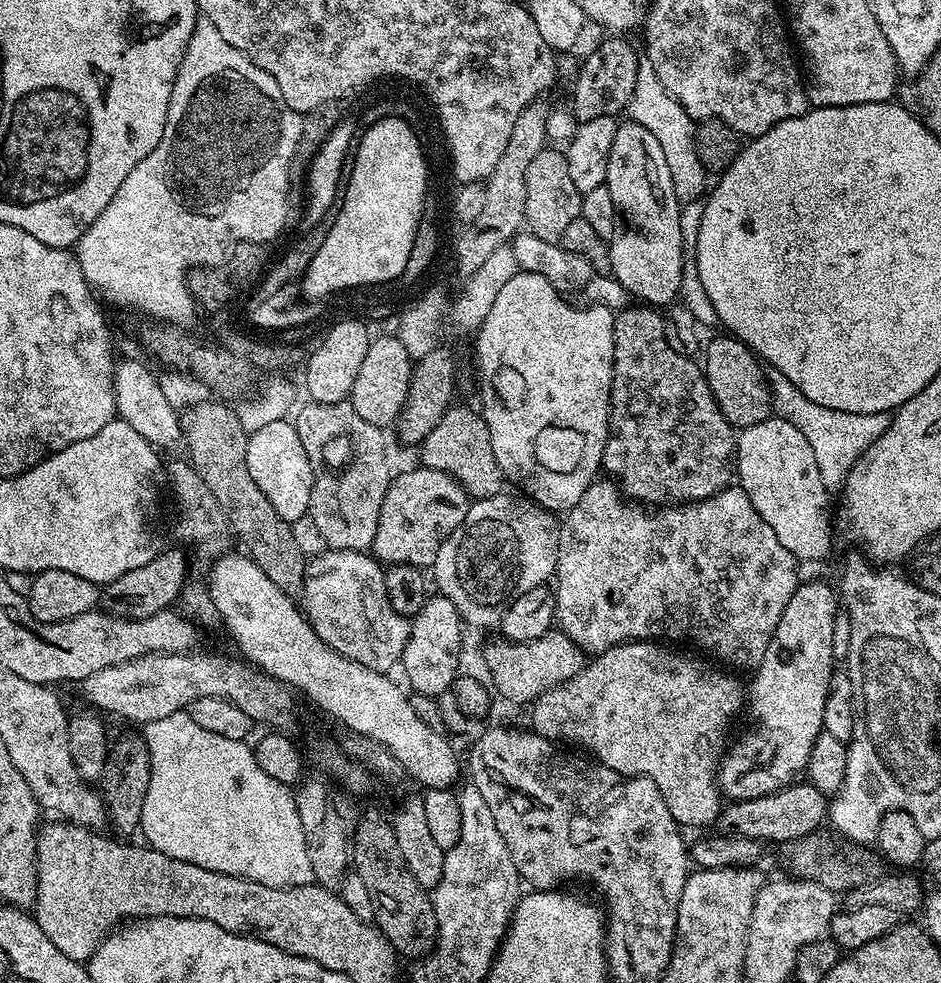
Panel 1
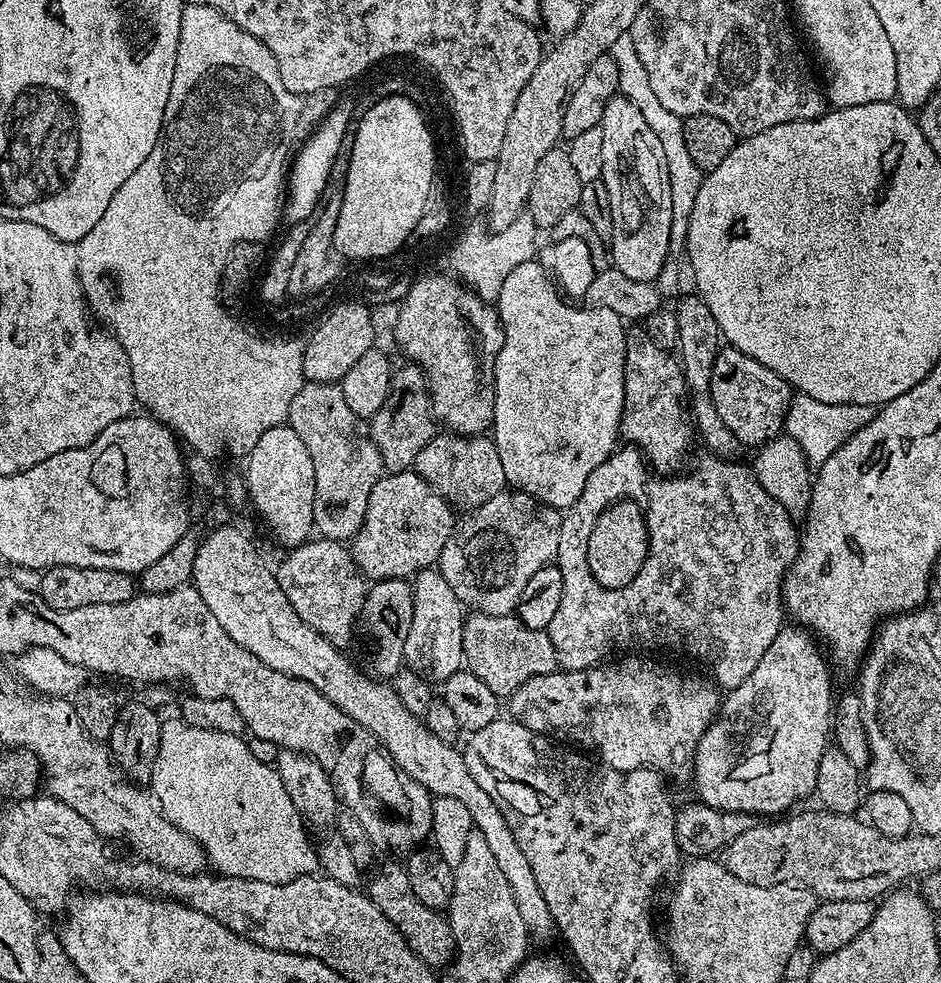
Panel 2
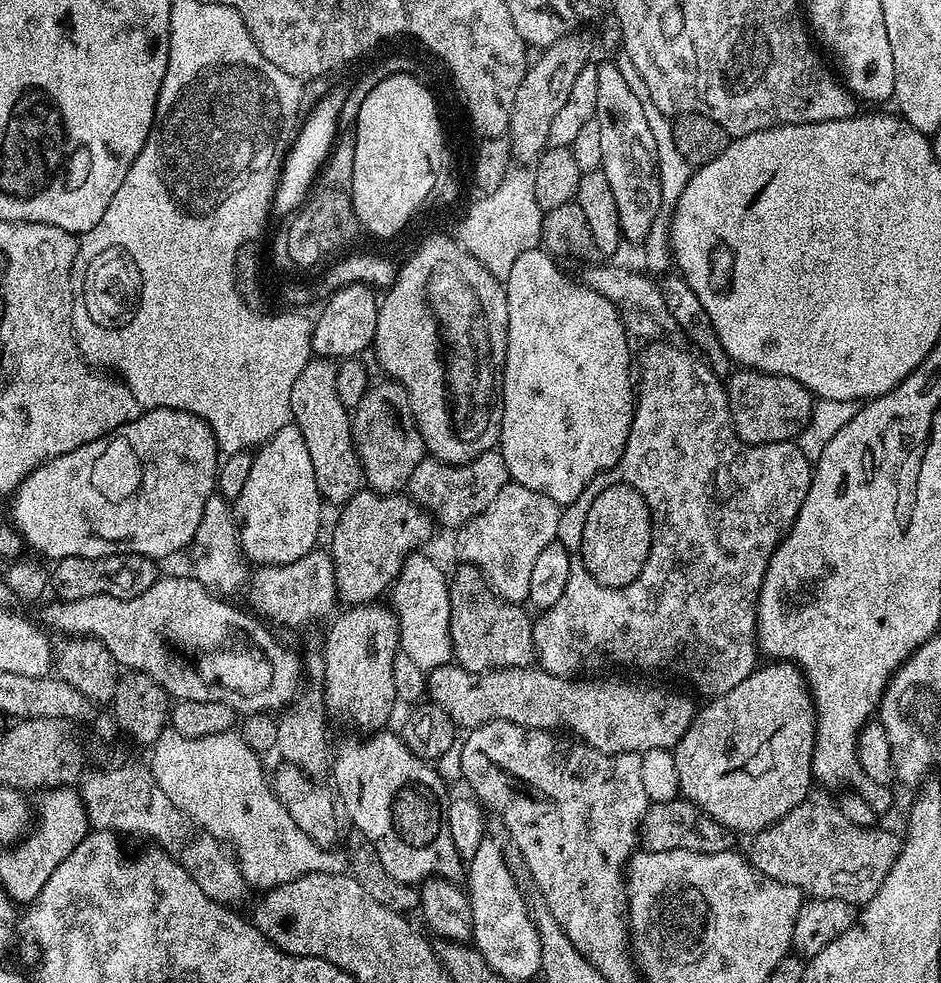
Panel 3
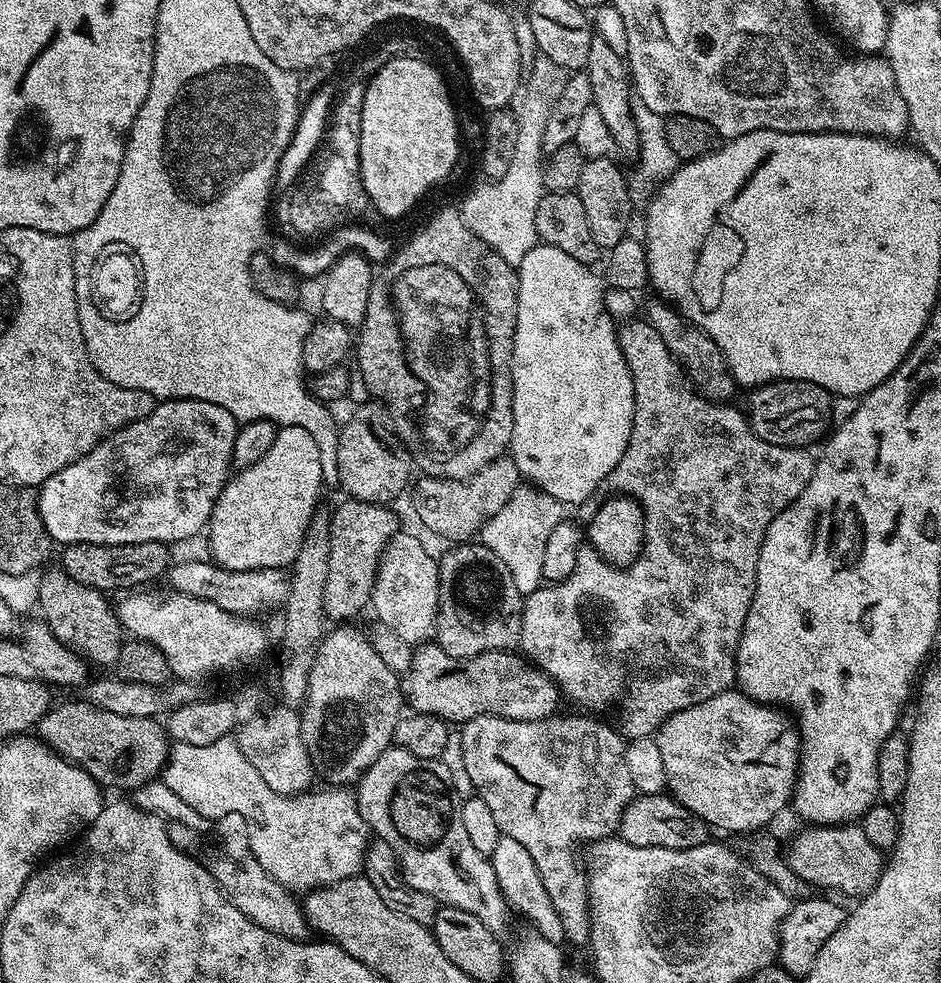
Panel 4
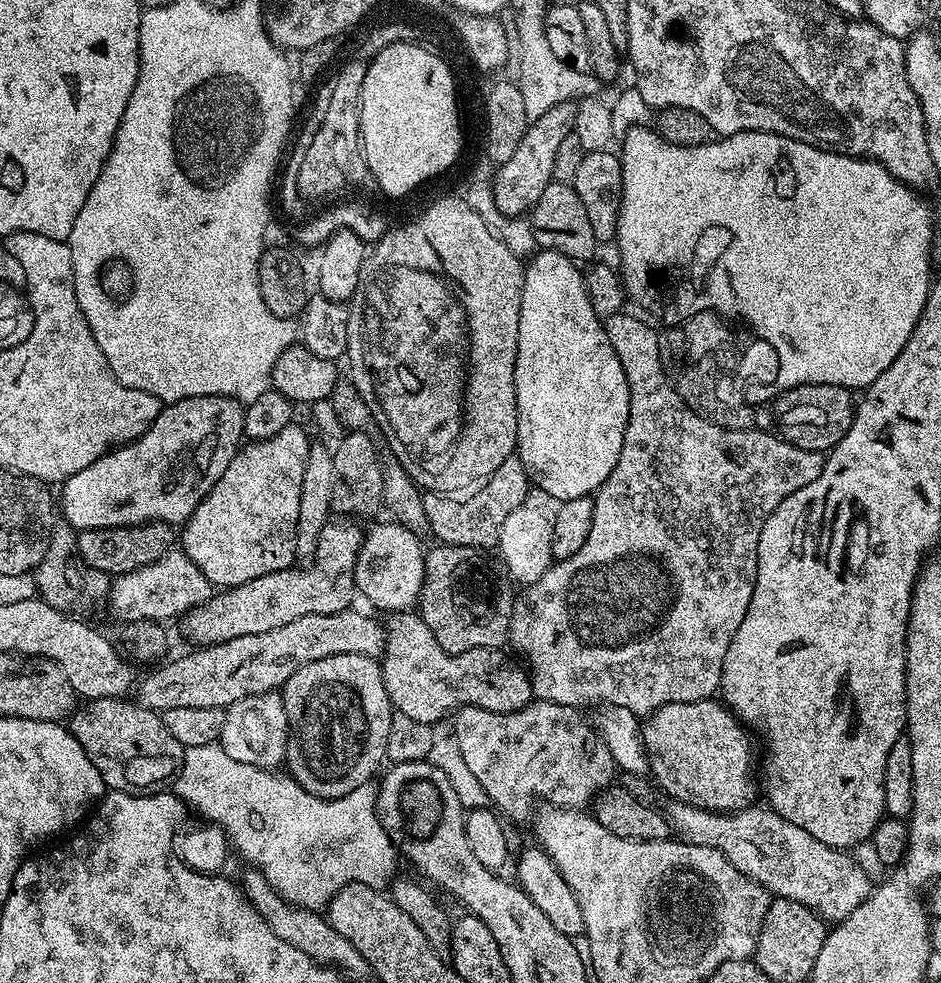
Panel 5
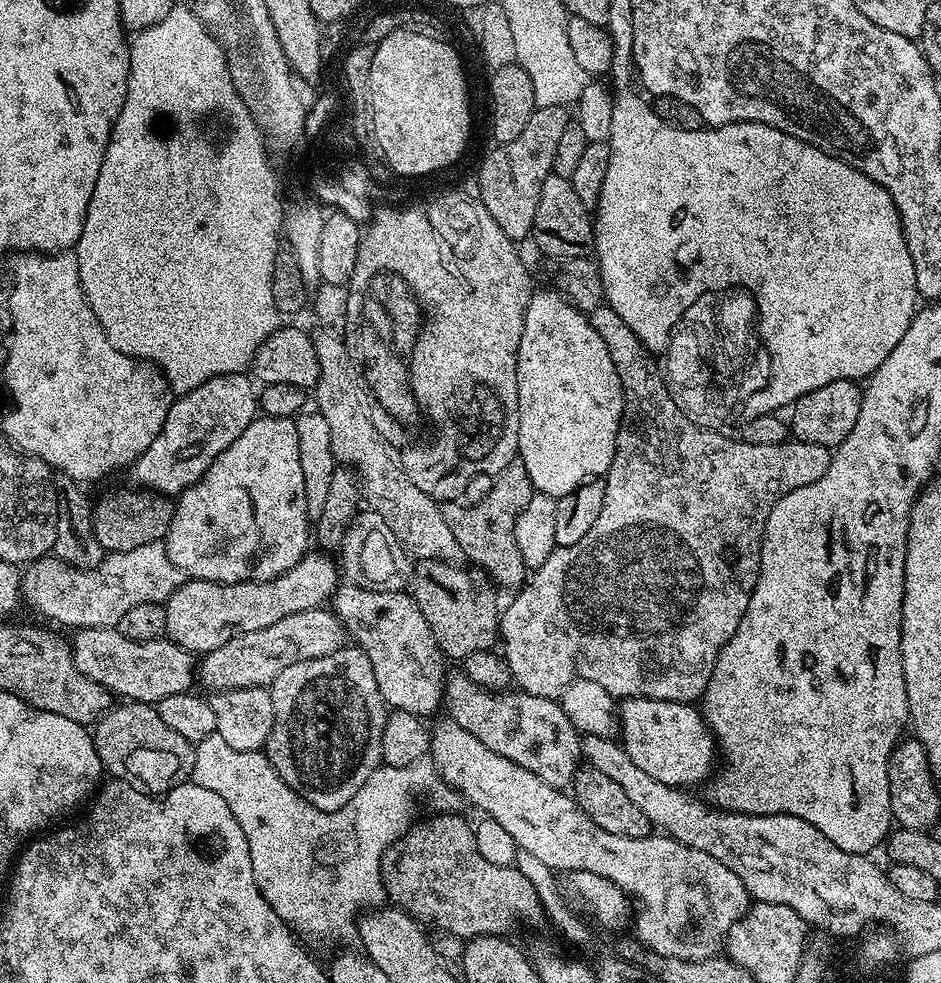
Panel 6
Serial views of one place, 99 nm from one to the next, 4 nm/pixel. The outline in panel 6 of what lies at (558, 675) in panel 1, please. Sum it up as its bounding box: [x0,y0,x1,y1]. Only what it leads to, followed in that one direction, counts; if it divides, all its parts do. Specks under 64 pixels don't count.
[410,560,501,662]

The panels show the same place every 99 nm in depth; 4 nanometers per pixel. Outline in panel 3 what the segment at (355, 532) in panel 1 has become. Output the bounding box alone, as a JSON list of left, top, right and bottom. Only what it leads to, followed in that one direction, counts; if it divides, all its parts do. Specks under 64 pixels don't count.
[290,358,365,506]

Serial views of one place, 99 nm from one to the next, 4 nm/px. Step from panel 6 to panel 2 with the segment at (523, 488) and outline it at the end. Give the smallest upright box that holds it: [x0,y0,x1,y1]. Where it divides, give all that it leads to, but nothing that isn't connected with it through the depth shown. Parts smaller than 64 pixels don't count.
[414,434,508,510]

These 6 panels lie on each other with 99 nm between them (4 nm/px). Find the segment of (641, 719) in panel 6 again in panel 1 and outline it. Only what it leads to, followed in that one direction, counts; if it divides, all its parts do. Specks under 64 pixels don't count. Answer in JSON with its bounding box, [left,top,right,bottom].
[718,580,838,801]

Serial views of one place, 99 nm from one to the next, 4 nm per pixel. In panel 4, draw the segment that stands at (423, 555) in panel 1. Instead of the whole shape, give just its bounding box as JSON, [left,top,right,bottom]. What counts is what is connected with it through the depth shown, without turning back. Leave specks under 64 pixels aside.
[324,498,398,622]

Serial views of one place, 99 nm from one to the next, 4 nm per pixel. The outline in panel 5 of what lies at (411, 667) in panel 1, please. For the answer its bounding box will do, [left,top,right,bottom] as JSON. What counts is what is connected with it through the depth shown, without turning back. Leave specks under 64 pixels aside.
[356,522,426,614]

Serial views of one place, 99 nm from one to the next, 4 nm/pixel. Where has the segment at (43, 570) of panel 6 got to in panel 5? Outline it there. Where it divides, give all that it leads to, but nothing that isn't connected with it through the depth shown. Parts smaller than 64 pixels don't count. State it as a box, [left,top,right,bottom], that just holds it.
[107,550,214,622]

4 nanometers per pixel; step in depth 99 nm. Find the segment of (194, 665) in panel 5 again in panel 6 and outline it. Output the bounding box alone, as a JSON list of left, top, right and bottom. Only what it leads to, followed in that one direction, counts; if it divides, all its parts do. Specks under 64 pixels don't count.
[198,607,346,692]

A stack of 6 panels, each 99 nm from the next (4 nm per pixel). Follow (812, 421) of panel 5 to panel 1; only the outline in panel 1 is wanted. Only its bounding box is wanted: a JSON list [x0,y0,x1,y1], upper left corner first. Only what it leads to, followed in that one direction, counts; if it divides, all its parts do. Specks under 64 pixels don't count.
[702,335,773,430]

